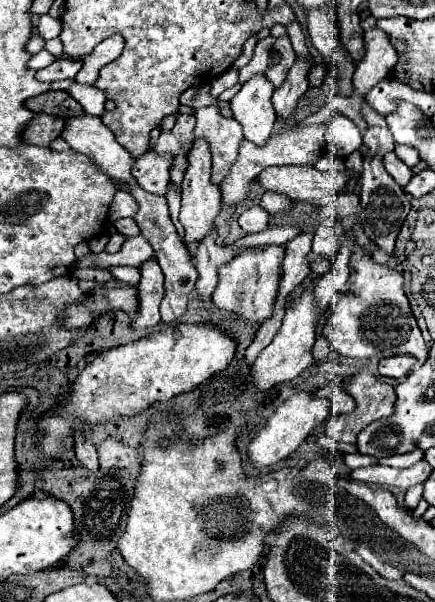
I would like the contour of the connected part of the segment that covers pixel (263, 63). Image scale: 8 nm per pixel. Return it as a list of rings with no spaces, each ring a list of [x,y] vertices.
[[[268,35],[262,41],[258,41],[253,58],[239,70],[238,83],[243,85],[250,77],[264,73],[274,83],[274,87],[280,87],[292,63],[294,63],[294,49],[290,45],[288,35],[282,37]]]

